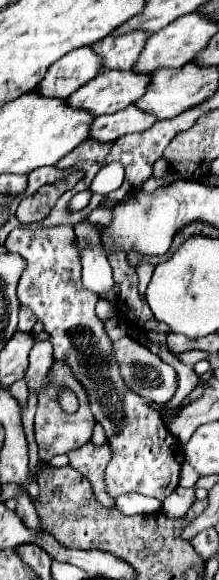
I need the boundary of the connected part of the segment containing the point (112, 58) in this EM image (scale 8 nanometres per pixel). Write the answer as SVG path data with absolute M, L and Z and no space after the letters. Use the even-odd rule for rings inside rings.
M132 30L132 34L124 34L120 38L106 36L100 42L96 42L92 46L92 50L102 58L102 66L106 70L130 70L132 68L132 62L136 62L138 54L140 54L140 50L144 46L144 38L148 38L148 34L144 34L142 30Z

